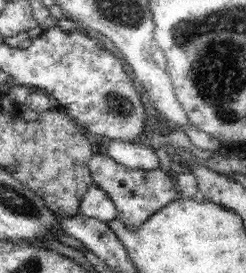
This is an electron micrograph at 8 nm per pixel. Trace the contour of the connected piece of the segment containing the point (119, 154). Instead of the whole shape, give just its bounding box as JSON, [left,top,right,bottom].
[107,140,160,171]

